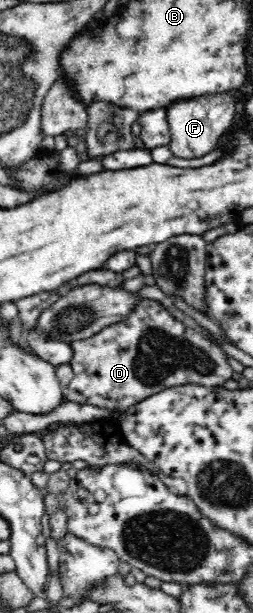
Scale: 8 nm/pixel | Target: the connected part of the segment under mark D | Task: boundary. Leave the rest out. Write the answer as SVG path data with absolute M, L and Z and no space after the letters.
M140 298L138 308L134 308L126 320L103 328L90 338L75 340L69 344L72 347L71 367L74 378L70 380L69 388L65 392L68 401L90 404L101 409L110 409L117 419L133 404L162 392L166 388L198 384L207 388L224 385L232 379L234 370L227 361L225 352L216 343L212 343L196 330L185 326L181 321L170 315L168 311L153 299Z

